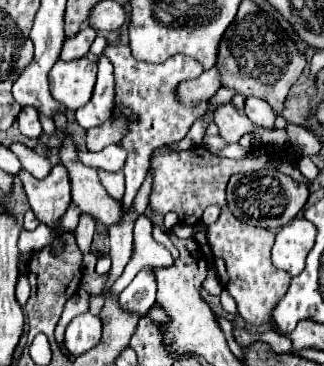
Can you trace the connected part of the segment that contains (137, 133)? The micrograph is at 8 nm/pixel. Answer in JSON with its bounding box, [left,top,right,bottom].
[104,46,208,210]

